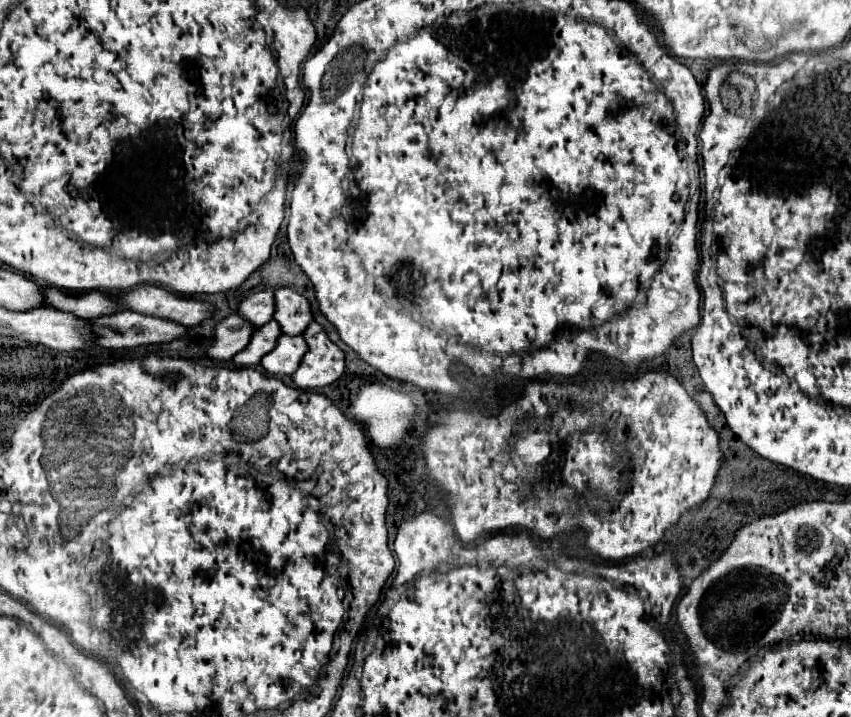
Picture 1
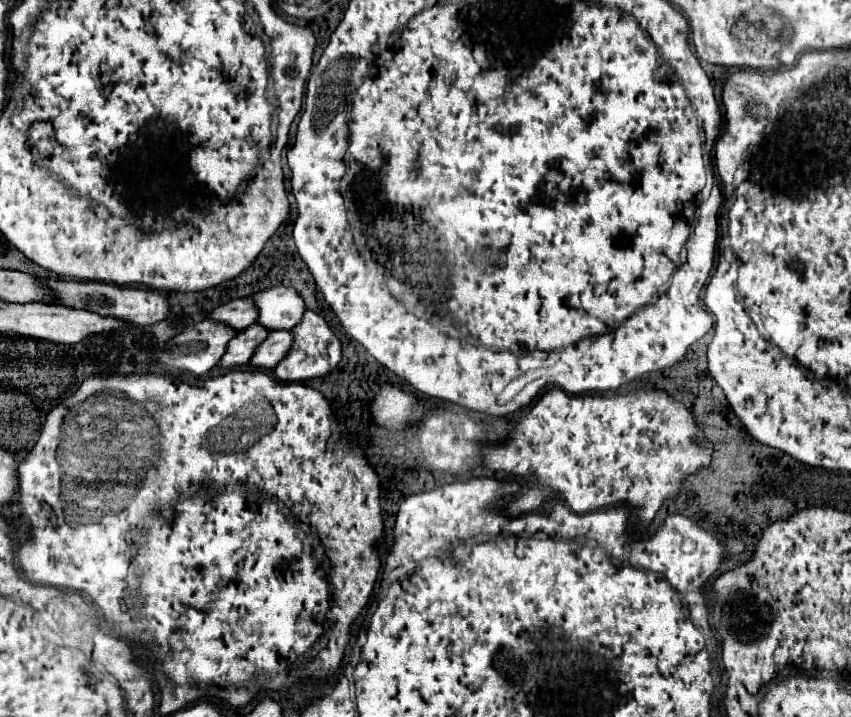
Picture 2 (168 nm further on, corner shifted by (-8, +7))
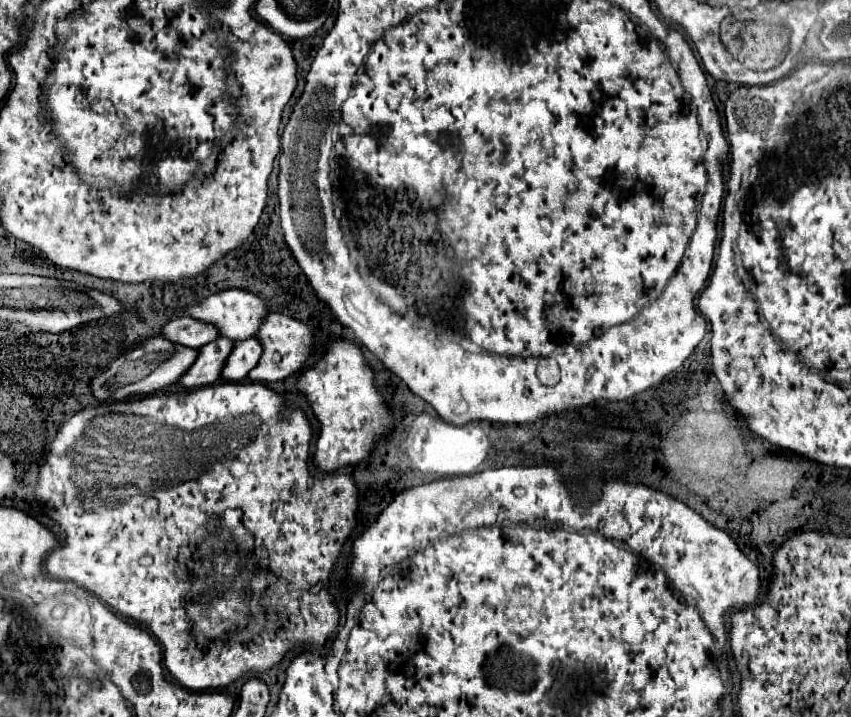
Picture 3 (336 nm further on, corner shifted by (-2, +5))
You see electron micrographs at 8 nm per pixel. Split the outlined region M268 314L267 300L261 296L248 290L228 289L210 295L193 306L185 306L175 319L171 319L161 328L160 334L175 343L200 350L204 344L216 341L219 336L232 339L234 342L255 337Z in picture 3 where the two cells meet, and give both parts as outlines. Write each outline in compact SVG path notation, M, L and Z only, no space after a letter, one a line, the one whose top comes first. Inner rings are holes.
M243 289L220 291L197 304L193 304L193 306L185 306L179 313L181 316L189 315L209 323L215 323L220 328L220 336L232 339L234 342L255 337L268 314L267 300Z
M178 314L175 319L171 319L164 328L161 328L160 334L175 343L200 350L204 344L216 341L220 336L220 328L215 323Z

